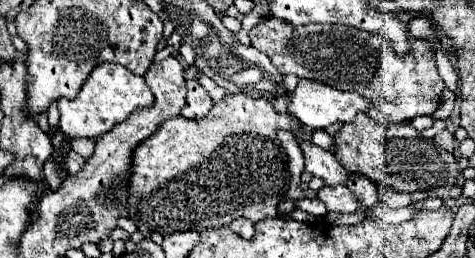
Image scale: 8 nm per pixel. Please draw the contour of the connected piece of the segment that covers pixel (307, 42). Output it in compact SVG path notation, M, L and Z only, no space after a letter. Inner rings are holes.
M270 16L250 30L252 46L262 50L282 74L296 74L300 78L318 80L338 90L356 90L360 96L370 96L370 100L374 100L374 108L368 114L384 126L392 122L406 122L420 114L432 116L438 108L438 96L432 88L416 86L416 92L412 92L412 84L406 84L412 80L442 80L434 64L434 54L430 52L430 48L426 48L426 42L418 38L412 40L412 54L400 60L394 54L394 50L386 44L386 40L382 40L382 36L346 28L342 24L294 26ZM328 72L333 80L328 80L328 76L324 76Z

